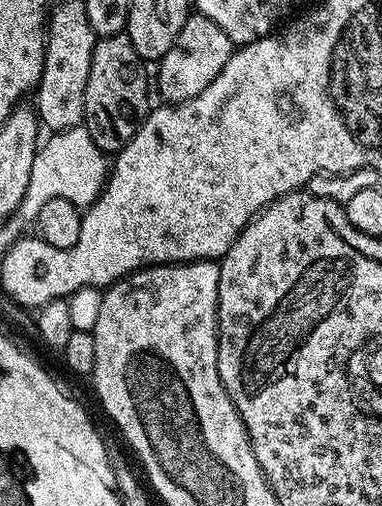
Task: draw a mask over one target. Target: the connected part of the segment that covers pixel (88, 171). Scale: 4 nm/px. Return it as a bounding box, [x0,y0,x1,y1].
[17,125,108,224]

